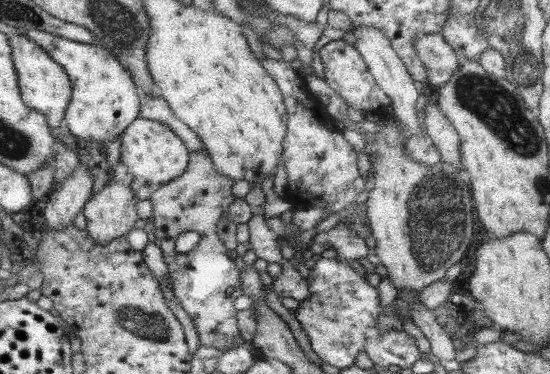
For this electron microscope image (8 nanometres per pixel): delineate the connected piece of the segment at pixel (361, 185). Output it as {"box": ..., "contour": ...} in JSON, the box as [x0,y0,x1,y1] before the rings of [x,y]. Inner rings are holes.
{"box":[261,57,370,214],"contour":[[[261,57],[261,64],[268,70],[268,73],[276,79],[285,98],[289,122],[287,124],[287,135],[284,142],[284,166],[287,172],[287,185],[285,194],[295,209],[322,208],[327,214],[337,214],[350,208],[364,206],[367,211],[367,202],[370,199],[370,191],[367,190],[367,180],[359,174],[359,152],[349,144],[349,140],[343,136],[340,125],[327,114],[325,104],[319,102],[307,88],[307,82],[303,74],[292,64],[283,58],[274,60],[270,57]]]}

